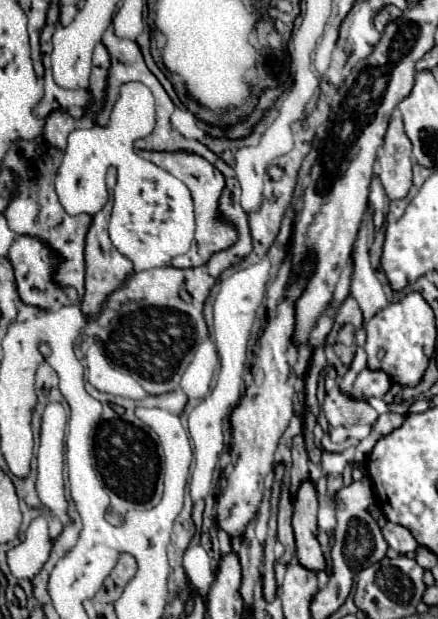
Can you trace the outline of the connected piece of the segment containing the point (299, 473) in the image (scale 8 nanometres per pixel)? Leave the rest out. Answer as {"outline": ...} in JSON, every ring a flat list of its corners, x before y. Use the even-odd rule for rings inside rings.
{"outline":[[297,435,293,439,293,463,289,467,289,493,291,493,291,501,295,501,295,495,301,487,303,481,309,479,309,459,307,459,307,451,305,451,305,443,303,443,303,435]]}

